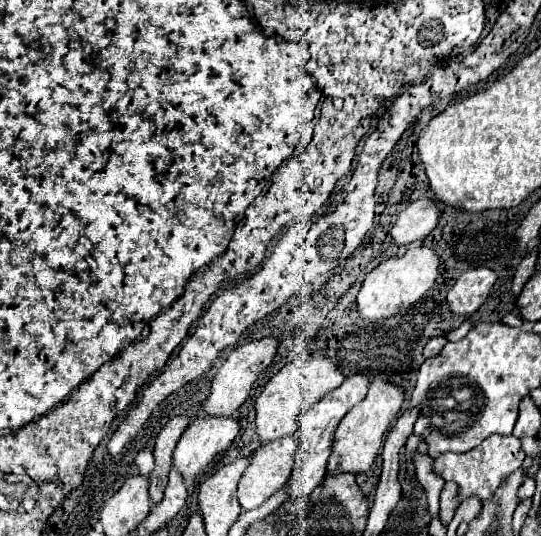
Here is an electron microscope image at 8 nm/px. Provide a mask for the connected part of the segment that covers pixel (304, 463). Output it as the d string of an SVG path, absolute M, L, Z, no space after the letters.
M356 375L356 377L346 377L344 383L340 385L340 389L334 389L332 393L328 393L326 397L322 397L320 401L316 401L316 405L310 405L308 409L304 409L300 413L300 427L294 433L296 437L296 463L294 463L294 473L290 479L290 499L300 499L300 497L308 497L308 493L314 491L316 485L320 485L320 481L326 475L326 465L328 465L328 457L332 453L332 443L334 443L334 431L338 427L338 423L342 421L342 417L358 403L366 397L366 389L368 389L368 379L364 375Z

